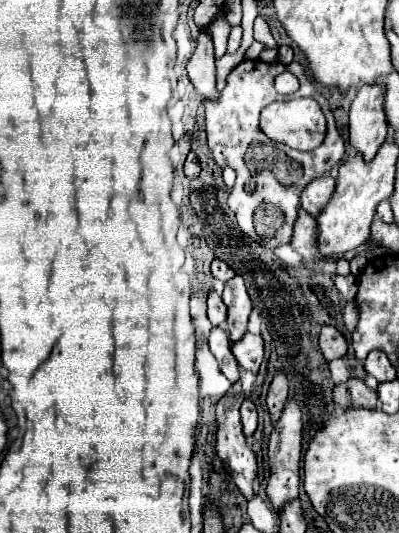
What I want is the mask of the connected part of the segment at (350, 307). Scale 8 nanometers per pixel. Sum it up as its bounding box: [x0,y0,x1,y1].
[342,300,358,332]

